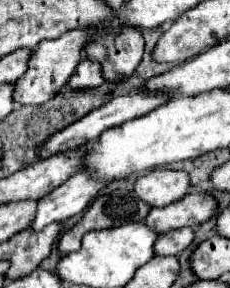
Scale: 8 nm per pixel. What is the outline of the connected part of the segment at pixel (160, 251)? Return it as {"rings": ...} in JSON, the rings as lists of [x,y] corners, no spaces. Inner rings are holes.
{"rings":[[[191,227],[167,231],[157,239],[155,255],[179,255],[193,243],[193,239],[195,239],[195,231]]]}

